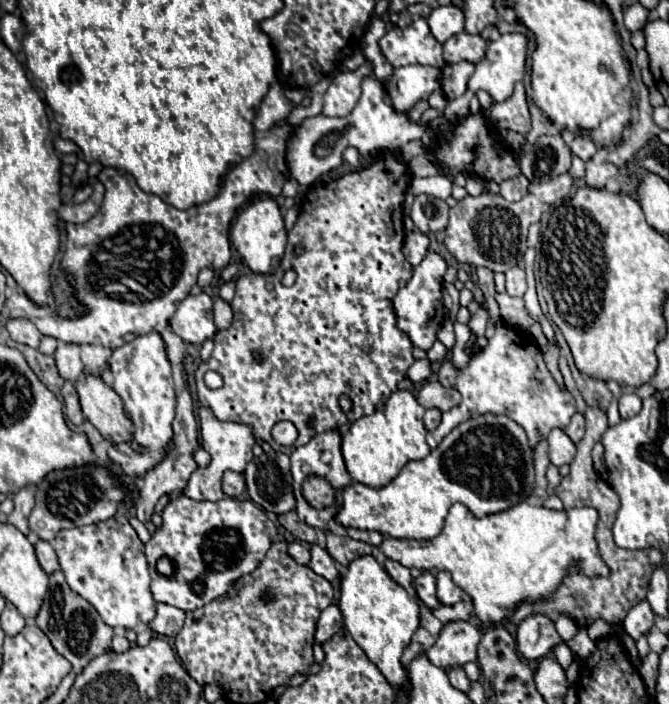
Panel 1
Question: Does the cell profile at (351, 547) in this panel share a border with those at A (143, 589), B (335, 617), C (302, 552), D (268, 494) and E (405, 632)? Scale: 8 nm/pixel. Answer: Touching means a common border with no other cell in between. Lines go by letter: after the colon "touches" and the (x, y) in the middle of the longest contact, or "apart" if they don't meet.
A: apart
B: apart
C: apart
D: apart
E: touches (358, 557)

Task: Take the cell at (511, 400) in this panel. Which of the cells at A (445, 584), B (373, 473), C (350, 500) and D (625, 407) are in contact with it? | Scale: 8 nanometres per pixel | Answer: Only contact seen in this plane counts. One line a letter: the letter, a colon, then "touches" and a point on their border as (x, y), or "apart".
A: apart
B: touches (427, 442)
C: touches (495, 413)
D: apart

